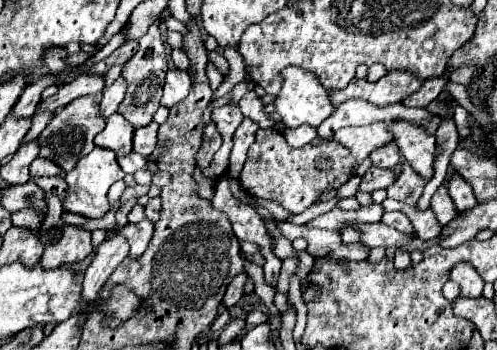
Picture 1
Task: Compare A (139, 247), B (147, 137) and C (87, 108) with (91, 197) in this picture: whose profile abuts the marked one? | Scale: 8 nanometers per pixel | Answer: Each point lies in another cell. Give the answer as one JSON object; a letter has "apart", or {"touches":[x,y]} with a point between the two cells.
{"A":"apart","B":"apart","C":{"touches":[80,158]}}

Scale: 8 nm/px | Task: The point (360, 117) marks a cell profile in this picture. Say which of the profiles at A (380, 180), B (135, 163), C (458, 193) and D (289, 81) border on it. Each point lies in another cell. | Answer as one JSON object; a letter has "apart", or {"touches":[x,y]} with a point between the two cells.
{"A":"apart","B":"apart","C":"apart","D":{"touches":[326,118]}}

